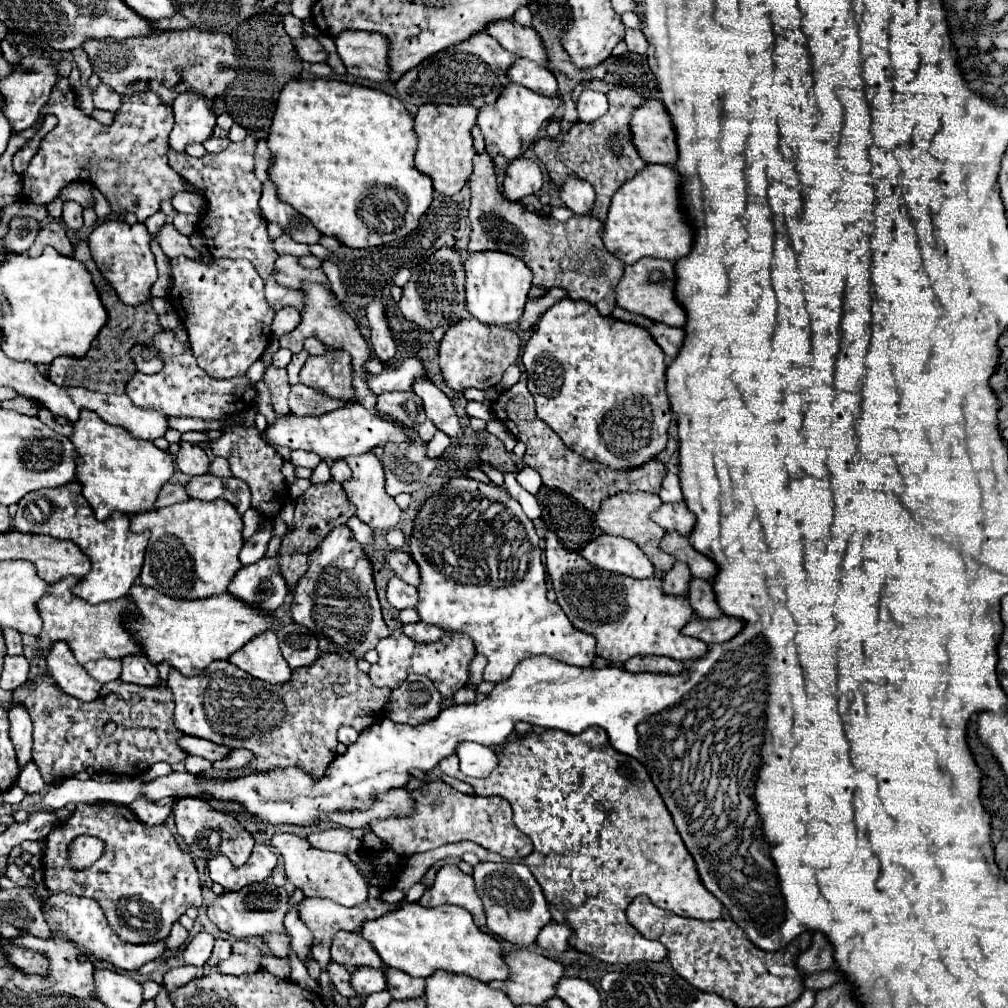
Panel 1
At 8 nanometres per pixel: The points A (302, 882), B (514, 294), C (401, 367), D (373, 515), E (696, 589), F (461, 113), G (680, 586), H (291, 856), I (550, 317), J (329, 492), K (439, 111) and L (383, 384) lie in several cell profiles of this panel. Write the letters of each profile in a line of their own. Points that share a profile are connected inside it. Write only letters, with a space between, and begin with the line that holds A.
A H
B
C L
D
E
F K
G
I
J

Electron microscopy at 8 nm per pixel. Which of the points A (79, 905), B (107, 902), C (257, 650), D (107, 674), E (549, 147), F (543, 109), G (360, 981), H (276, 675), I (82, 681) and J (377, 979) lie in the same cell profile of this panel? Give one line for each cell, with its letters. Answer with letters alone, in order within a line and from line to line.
A
B
C H
D
E
F
G J
I

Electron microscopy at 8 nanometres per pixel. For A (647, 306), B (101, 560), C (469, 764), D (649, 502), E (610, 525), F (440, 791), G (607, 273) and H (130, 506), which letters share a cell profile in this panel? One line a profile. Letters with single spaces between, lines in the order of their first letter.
A
B
C
D E
F
G
H

